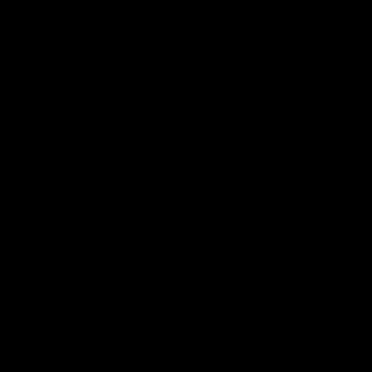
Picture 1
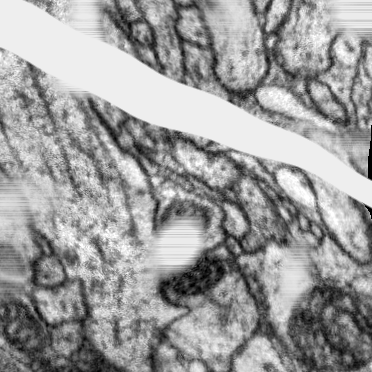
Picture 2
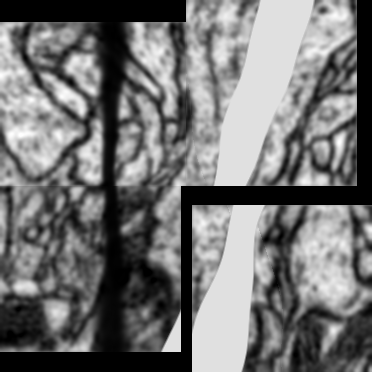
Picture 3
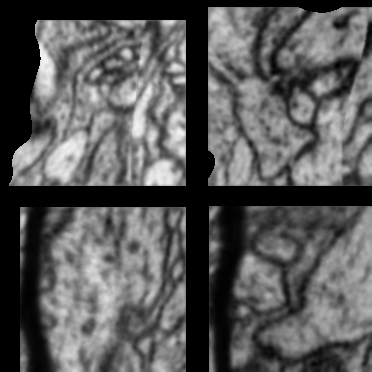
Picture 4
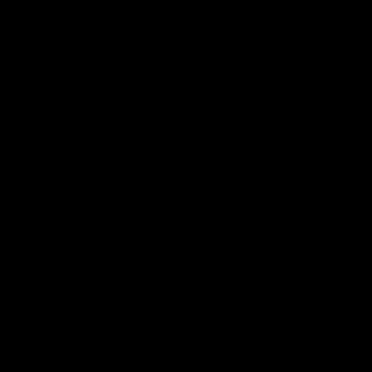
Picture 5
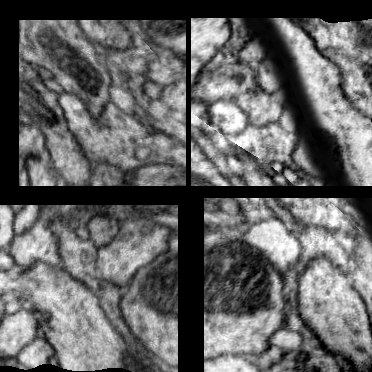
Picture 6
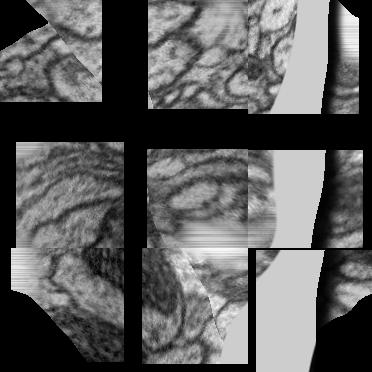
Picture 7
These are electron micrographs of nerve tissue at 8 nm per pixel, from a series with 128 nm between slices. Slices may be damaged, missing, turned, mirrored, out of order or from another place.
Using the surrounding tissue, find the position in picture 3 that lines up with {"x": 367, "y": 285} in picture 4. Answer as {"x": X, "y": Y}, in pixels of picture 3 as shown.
{"x": 328, "y": 279}

